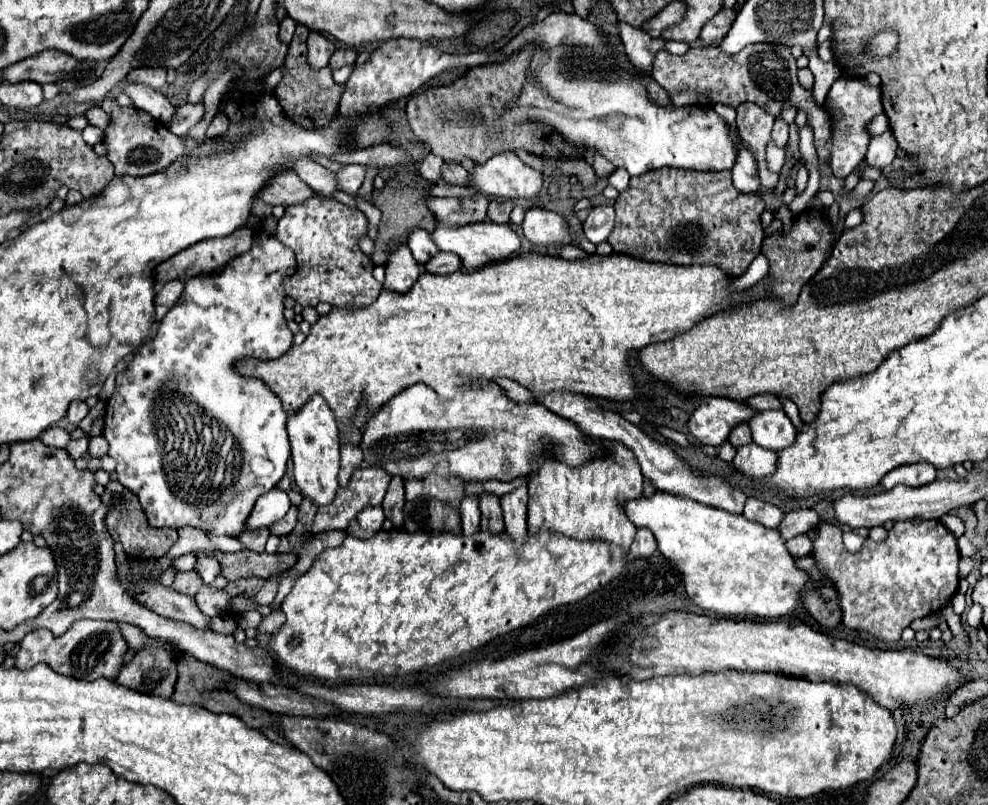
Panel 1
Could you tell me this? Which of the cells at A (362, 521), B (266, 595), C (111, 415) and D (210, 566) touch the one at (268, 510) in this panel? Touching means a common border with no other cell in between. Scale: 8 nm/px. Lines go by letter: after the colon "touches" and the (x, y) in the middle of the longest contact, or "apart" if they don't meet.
A: apart
B: apart
C: touches (254, 504)
D: apart

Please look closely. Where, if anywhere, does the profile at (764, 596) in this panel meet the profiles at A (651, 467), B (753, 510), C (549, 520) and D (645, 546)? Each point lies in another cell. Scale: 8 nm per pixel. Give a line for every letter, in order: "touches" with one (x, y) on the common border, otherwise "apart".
A: touches (698, 501)
B: touches (758, 522)
C: touches (626, 512)
D: touches (652, 535)

